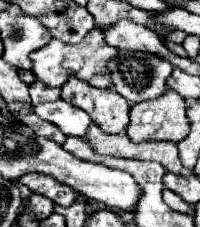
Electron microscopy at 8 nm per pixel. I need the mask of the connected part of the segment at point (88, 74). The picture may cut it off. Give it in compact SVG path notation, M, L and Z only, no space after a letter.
M93 28L93 32L89 32L89 36L85 36L85 40L81 40L81 44L65 44L61 40L51 40L47 46L29 54L29 58L33 60L33 74L47 86L63 86L71 76L75 76L99 90L107 90L113 84L109 80L107 64L115 56L117 56L117 48L109 46L103 40L103 34L99 28Z

